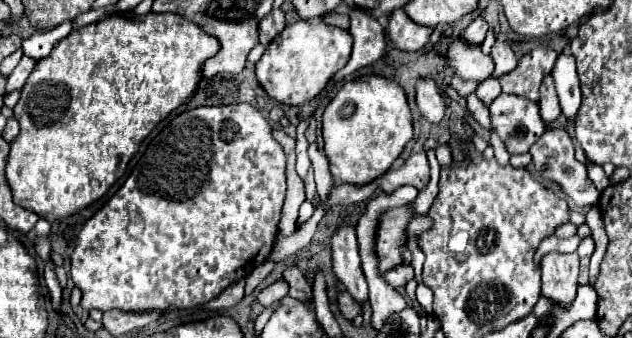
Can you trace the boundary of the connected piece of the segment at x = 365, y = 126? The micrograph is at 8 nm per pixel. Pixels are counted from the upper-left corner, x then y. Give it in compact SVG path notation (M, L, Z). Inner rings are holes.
M371 75L371 81L353 79L345 83L331 99L331 103L325 107L323 113L323 141L325 141L323 149L331 165L331 175L339 183L367 185L379 179L383 173L389 171L389 167L401 155L403 147L411 141L411 137L413 137L413 121L411 121L411 109L407 105L405 91L395 81L379 75Z

